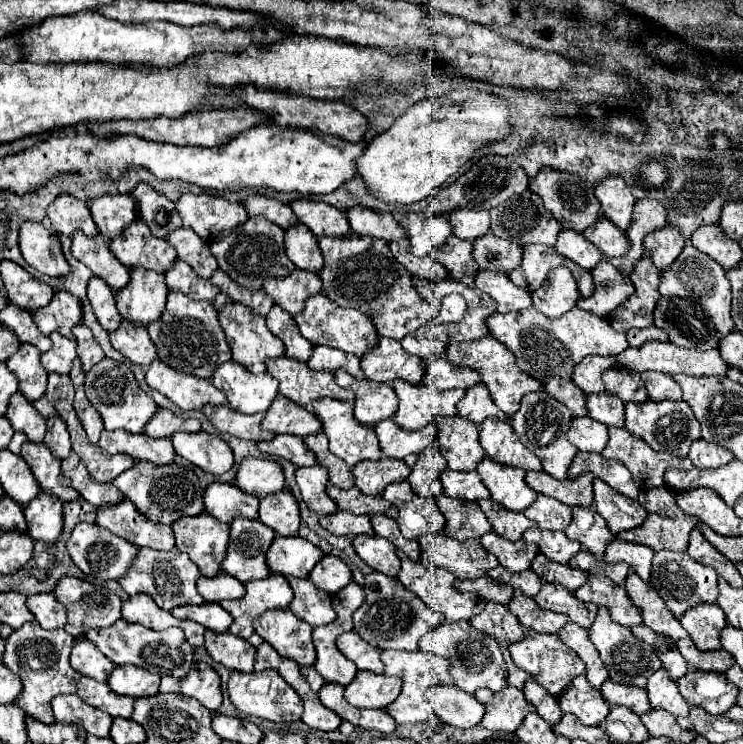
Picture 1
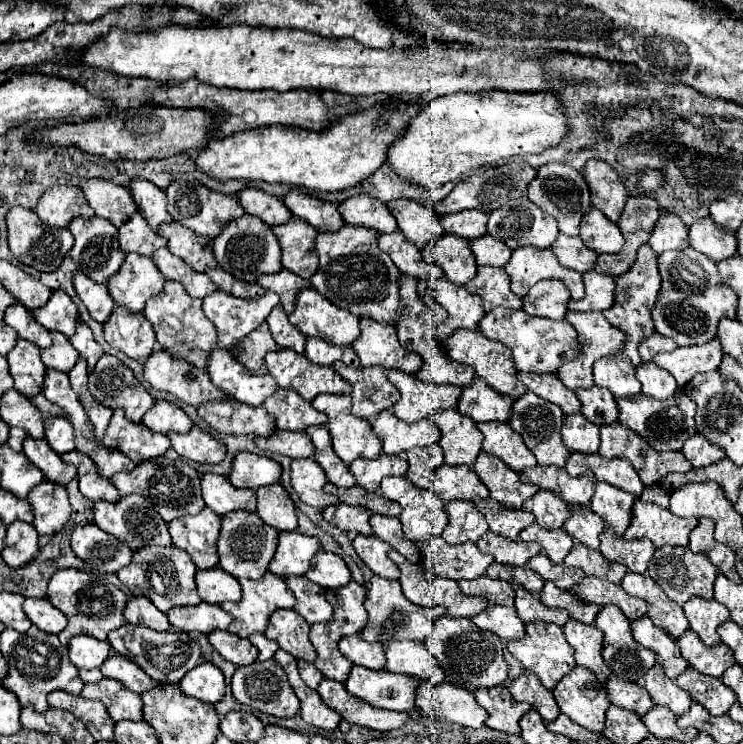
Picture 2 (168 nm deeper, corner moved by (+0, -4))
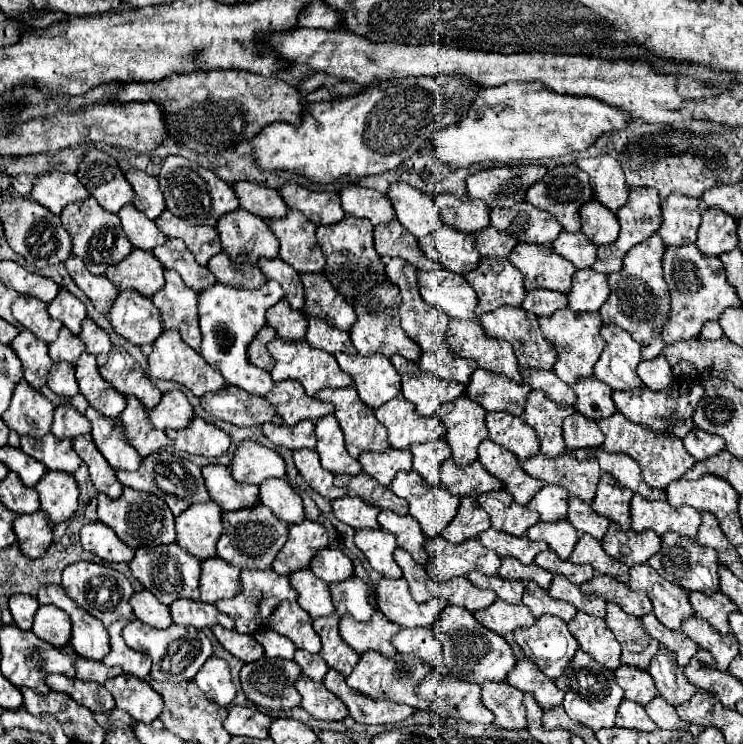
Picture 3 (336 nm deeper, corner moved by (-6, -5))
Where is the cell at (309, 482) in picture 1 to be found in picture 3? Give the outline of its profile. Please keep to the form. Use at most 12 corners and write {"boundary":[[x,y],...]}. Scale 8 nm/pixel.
{"boundary":[[296,450],[294,464],[322,498],[346,496],[314,450]]}

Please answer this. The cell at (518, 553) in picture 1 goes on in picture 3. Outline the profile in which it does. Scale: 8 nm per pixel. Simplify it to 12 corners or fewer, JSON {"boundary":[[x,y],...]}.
{"boundary":[[488,528],[480,542],[500,558],[514,556],[532,564],[548,550],[546,542],[510,536]]}

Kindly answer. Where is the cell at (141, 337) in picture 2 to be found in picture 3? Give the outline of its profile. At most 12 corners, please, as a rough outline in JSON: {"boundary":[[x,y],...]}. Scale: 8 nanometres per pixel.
{"boundary":[[122,292],[108,316],[114,332],[136,346],[162,334],[150,298]]}

